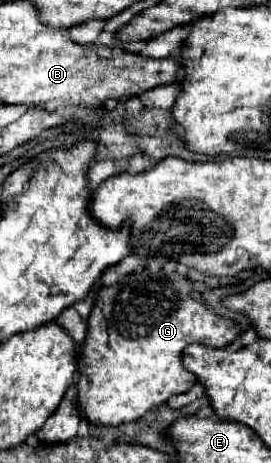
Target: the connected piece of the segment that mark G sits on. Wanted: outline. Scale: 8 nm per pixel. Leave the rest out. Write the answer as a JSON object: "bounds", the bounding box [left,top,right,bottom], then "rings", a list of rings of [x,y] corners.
{"bounds":[76,272,238,426],"rings":[[[142,272],[142,274],[132,274],[132,276],[124,276],[116,286],[106,286],[98,292],[96,296],[96,304],[90,312],[90,318],[88,318],[88,332],[86,332],[86,338],[84,342],[78,346],[78,382],[76,382],[76,388],[78,388],[78,400],[76,404],[80,406],[80,414],[84,414],[84,418],[90,422],[90,424],[96,424],[96,426],[120,426],[120,424],[126,424],[126,422],[134,422],[138,418],[142,418],[150,408],[154,406],[160,406],[164,404],[170,396],[174,394],[184,394],[188,392],[194,384],[196,384],[196,378],[184,370],[184,366],[180,364],[180,352],[184,350],[184,346],[188,344],[204,344],[204,346],[210,346],[210,348],[224,348],[228,346],[234,338],[238,336],[238,326],[232,322],[232,320],[226,320],[226,318],[220,318],[214,314],[212,308],[208,308],[202,298],[198,298],[194,294],[194,286],[192,282],[188,282],[184,276],[180,274],[158,274],[158,276],[152,276],[148,272]]]}

